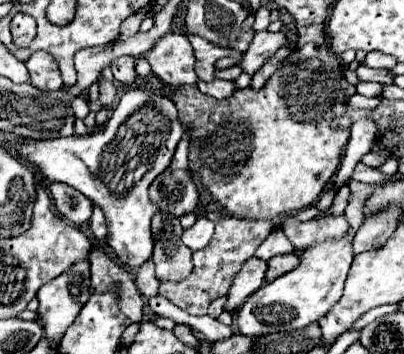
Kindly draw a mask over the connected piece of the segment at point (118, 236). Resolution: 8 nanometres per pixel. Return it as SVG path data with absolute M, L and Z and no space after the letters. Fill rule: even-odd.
M135 86L127 88L121 96L117 108L113 110L111 118L103 126L103 130L91 134L91 136L67 136L67 138L55 138L55 140L23 140L19 142L19 154L23 158L29 158L31 164L39 166L39 170L49 178L51 182L63 182L85 194L93 204L101 206L107 220L107 244L115 250L115 254L121 258L123 264L137 268L143 262L147 262L153 254L153 234L151 234L151 218L155 210L159 210L155 204L149 202L147 188L149 184L169 168L171 158L175 154L177 142L183 136L183 124L179 122L177 108L169 96L157 94L149 88Z

